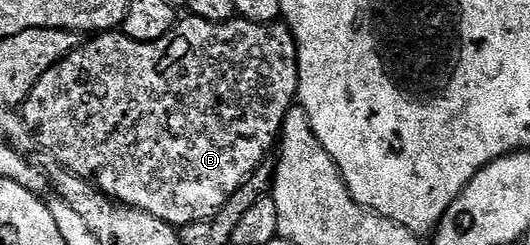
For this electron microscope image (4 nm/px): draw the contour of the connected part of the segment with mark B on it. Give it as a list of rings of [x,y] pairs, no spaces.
[[[238,16],[229,22],[210,22],[204,18],[186,17],[180,17],[175,27],[161,36],[161,40],[138,42],[122,32],[103,32],[92,37],[95,38],[92,42],[91,39],[84,41],[83,45],[69,52],[63,60],[53,64],[53,68],[49,68],[49,72],[45,72],[41,80],[37,80],[33,92],[29,92],[21,107],[23,123],[27,126],[30,137],[33,142],[35,138],[36,144],[45,153],[51,154],[55,164],[90,182],[107,197],[122,202],[125,206],[135,206],[149,212],[176,228],[211,218],[223,207],[225,200],[229,200],[229,196],[233,196],[233,192],[241,188],[243,181],[268,157],[267,153],[270,150],[272,153],[279,137],[279,129],[283,127],[287,111],[296,105],[299,92],[297,47],[287,25],[262,26]]]

